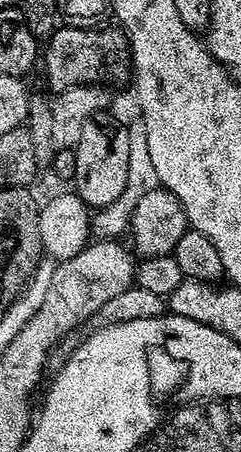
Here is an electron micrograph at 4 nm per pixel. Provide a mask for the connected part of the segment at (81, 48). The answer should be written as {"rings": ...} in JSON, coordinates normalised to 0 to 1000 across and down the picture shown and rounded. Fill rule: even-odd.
{"rings":[[[249,55],[245,62],[232,64],[212,77],[212,84],[191,88],[187,102],[170,113],[170,148],[178,139],[178,166],[195,173],[195,192],[212,199],[212,206],[241,206],[278,192],[315,192],[320,188],[336,188],[340,184],[386,184],[407,186],[415,179],[444,179],[427,175],[465,175],[477,184],[510,184],[531,181],[535,168],[548,164],[544,153],[544,104],[527,97],[527,82],[510,75],[506,66],[481,64],[473,58],[444,60],[432,58],[423,64],[382,64],[378,60],[286,60],[274,55]]]}

